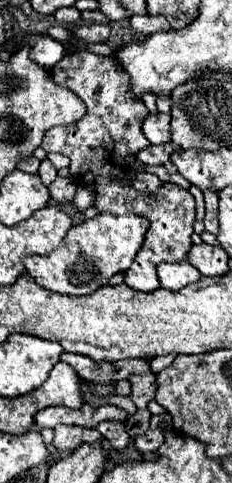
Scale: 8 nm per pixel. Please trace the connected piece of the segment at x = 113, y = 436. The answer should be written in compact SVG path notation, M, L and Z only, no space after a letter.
M105 421L105 423L97 425L97 431L109 441L109 445L111 445L115 451L123 451L123 449L131 443L131 437L127 435L125 425L121 425L121 423Z

